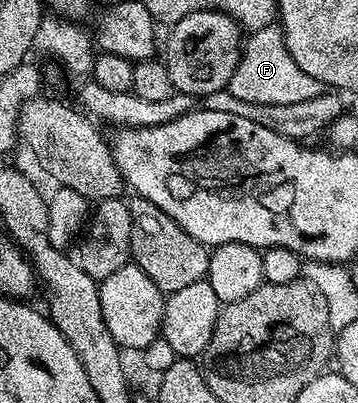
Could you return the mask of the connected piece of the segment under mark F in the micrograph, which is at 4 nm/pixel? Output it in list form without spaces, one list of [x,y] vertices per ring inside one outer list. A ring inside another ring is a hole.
[[[278,23],[251,32],[244,41],[237,68],[227,89],[235,98],[261,105],[285,105],[315,98],[325,91],[320,80],[301,70],[294,61]]]

